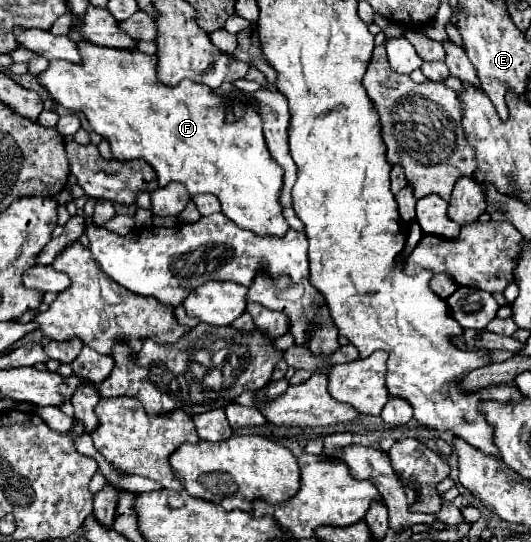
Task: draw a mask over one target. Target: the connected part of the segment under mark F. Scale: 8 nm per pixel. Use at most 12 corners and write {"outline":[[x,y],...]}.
{"outline":[[78,41],[38,79],[114,159],[278,237],[284,171],[246,107],[154,55]]}

